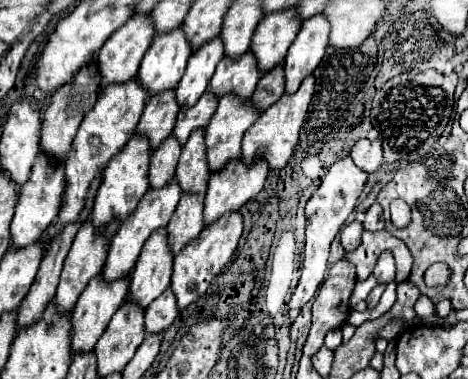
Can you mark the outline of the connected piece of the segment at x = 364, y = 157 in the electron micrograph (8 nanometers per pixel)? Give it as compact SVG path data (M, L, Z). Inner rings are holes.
M360 139L350 149L350 157L360 169L364 169L366 173L374 173L384 163L382 161L382 141L380 139L374 139L374 141Z

